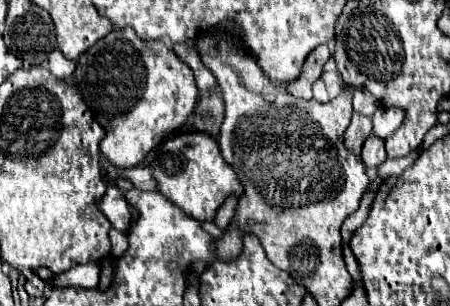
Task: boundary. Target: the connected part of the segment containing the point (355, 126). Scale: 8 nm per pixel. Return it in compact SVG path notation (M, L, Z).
M354 114L352 122L346 130L346 136L344 136L344 144L352 154L360 156L360 148L370 134L372 134L372 118L362 116L362 114Z

